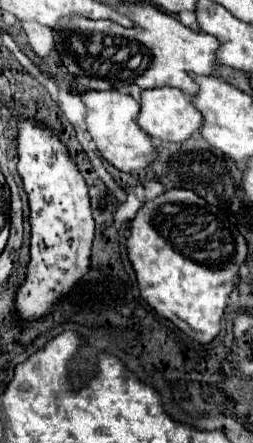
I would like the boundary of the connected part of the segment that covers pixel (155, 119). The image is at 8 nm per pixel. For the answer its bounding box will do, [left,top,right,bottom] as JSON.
[138,86,204,142]

